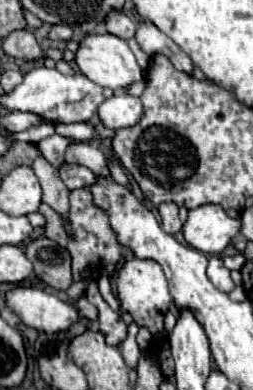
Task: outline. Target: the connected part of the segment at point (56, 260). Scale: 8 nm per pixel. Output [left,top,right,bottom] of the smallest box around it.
[25,237,73,291]

